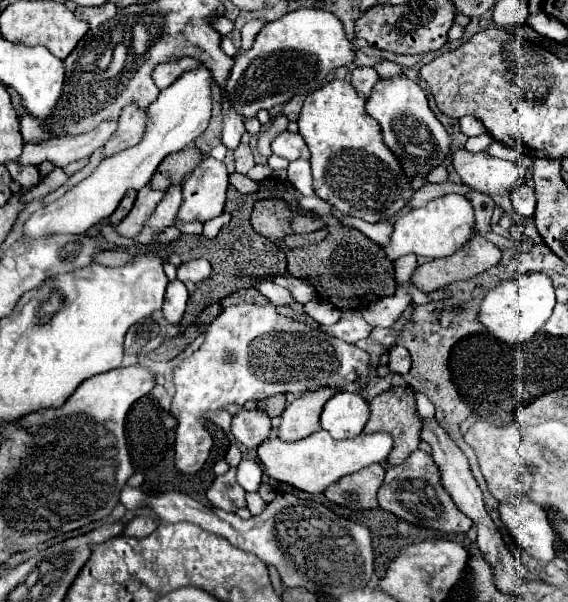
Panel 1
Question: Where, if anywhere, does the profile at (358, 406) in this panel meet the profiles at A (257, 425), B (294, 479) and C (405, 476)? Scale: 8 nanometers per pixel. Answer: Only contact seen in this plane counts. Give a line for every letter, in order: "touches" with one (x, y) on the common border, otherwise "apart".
A: apart
B: touches (339, 439)
C: apart

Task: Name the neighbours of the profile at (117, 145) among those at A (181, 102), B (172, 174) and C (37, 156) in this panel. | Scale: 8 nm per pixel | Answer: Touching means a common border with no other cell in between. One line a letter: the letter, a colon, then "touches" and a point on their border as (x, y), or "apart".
A: touches (137, 142)
B: apart
C: touches (112, 133)

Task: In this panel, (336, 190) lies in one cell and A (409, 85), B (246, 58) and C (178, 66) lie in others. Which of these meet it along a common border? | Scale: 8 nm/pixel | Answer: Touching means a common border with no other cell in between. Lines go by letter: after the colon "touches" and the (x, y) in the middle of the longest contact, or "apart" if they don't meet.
A: touches (384, 141)
B: touches (318, 87)
C: apart

